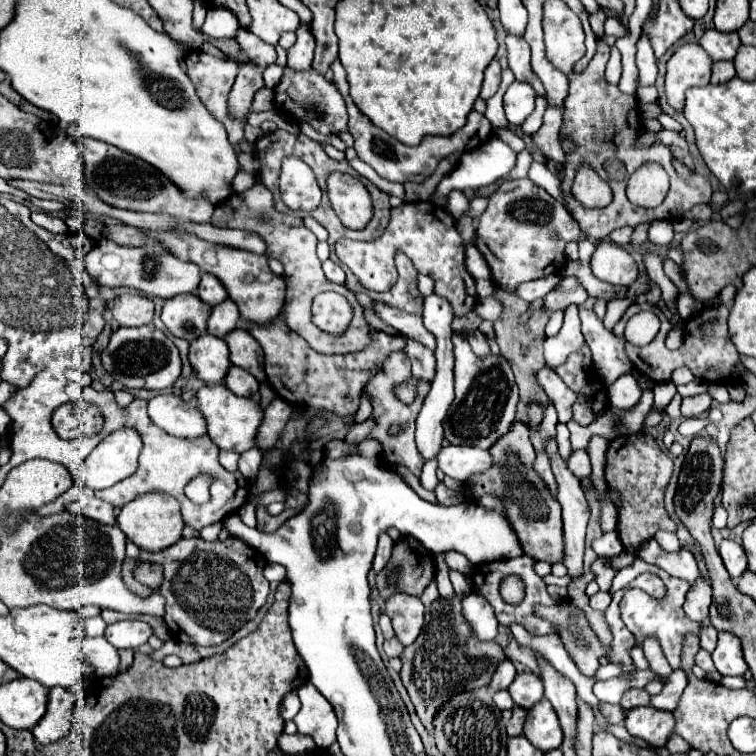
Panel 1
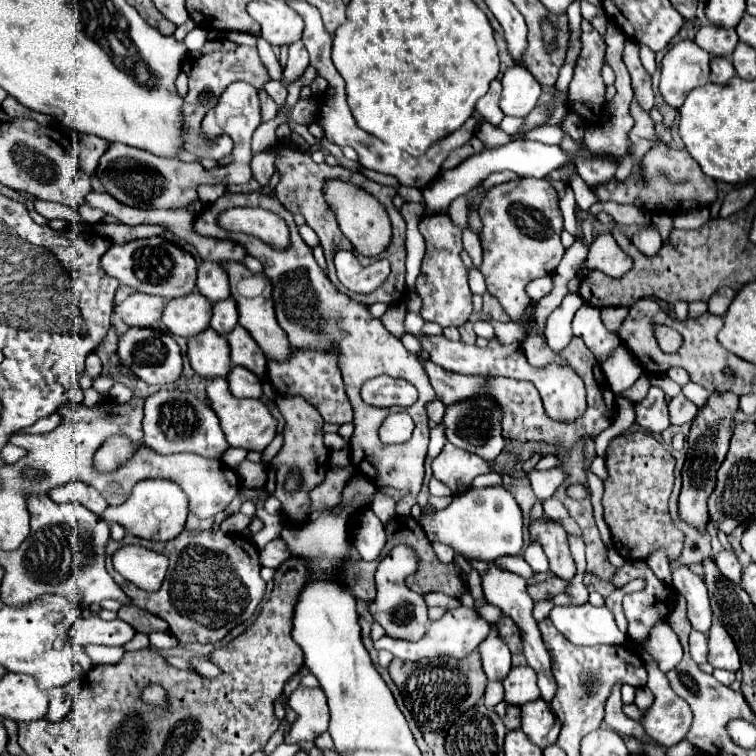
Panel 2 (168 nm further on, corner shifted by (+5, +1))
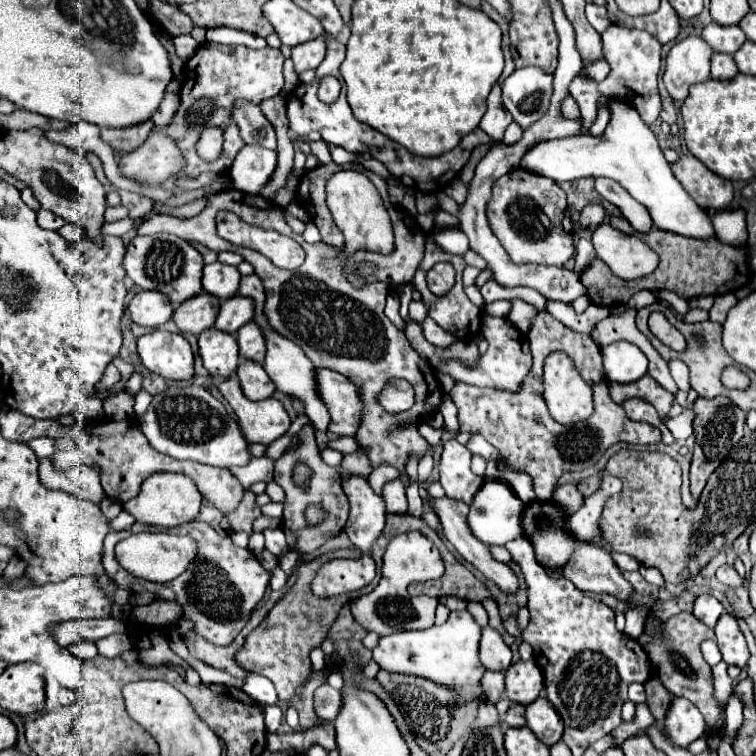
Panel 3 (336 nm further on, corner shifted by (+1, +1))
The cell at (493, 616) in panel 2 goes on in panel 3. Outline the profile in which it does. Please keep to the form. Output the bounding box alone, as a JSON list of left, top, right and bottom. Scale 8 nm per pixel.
[468,602,488,626]

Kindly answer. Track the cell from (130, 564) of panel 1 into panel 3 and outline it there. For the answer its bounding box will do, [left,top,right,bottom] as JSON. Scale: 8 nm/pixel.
[102,520,270,646]

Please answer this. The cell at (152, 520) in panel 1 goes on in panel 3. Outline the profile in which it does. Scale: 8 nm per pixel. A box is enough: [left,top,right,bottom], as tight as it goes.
[124,472,202,528]

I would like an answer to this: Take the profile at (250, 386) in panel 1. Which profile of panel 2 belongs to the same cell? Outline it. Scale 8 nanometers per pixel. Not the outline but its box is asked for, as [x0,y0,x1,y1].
[228,366,262,398]

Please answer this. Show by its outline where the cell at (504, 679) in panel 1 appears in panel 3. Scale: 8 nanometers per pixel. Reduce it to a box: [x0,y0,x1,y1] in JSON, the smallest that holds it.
[480,626,512,672]

